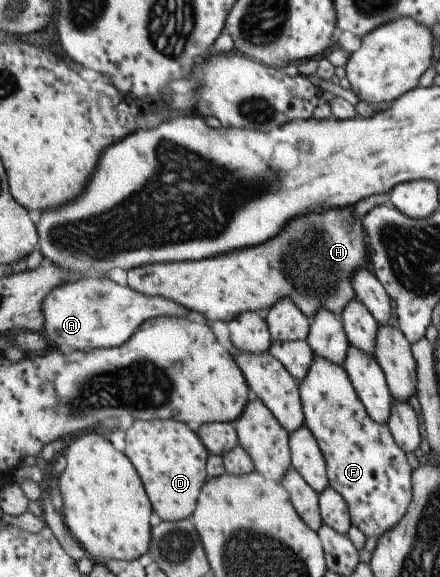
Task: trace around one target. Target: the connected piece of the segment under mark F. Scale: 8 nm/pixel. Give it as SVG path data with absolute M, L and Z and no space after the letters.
M312 356L310 365L308 366L308 371L306 375L303 375L300 383L300 392L302 407L305 412L305 423L304 425L313 433L315 439L317 440L318 447L323 455L323 460L325 461L325 474L327 477L327 485L330 486L340 497L346 502L347 510L349 511L349 518L351 525L355 525L365 537L379 537L387 529L390 529L399 519L402 514L406 511L411 498L411 468L408 466L408 461L404 456L404 452L394 443L392 439L390 430L387 428L385 423L376 423L370 416L366 413L364 406L360 403L346 372L343 370L341 365L335 364L334 362L328 361L320 356Z

